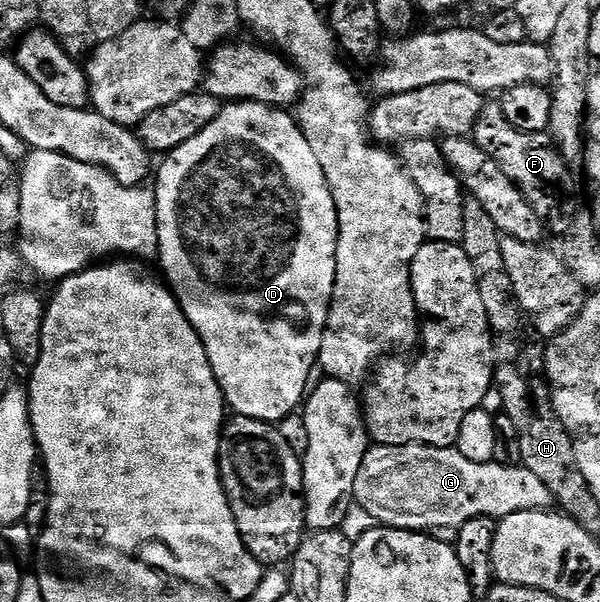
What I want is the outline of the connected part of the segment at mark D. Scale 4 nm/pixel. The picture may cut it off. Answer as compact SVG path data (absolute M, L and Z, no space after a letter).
M249 100L225 103L218 118L214 118L214 122L210 122L202 134L190 138L190 142L182 142L182 146L167 153L161 160L164 161L160 164L154 191L160 243L158 261L164 267L163 279L176 295L180 309L194 326L198 338L202 338L216 381L224 391L225 405L237 416L269 422L284 420L301 407L309 391L308 379L312 376L312 367L315 369L320 359L322 334L328 321L328 308L332 305L332 291L336 281L338 214L332 191L326 182L326 174L322 174L322 166L318 166L318 158L314 150L310 150L310 142L306 142L304 131L300 129L297 117L291 111Z

